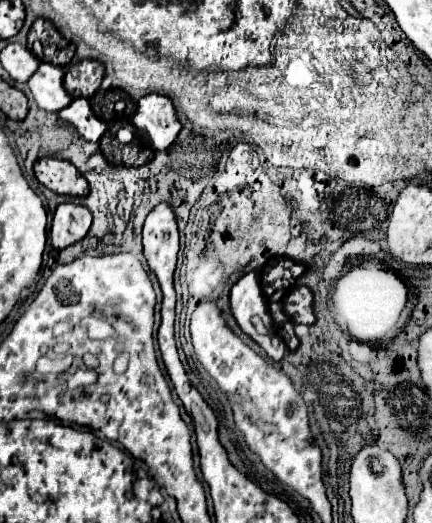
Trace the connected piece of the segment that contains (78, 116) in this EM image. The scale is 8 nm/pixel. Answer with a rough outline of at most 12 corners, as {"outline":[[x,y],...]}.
{"outline":[[86,98],[72,100],[58,116],[88,142],[98,142],[108,124]]}

